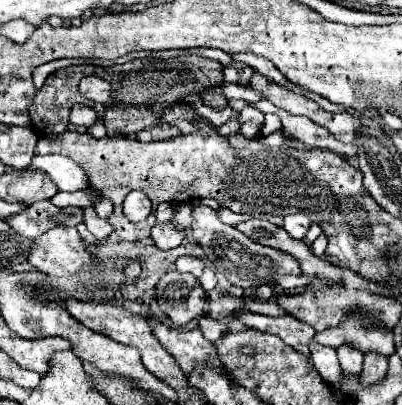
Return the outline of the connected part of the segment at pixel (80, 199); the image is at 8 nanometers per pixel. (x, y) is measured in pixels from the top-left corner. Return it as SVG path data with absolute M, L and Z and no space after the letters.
M85 190L79 192L59 192L51 198L51 202L55 206L79 206L79 208L87 208L91 204L91 198Z

